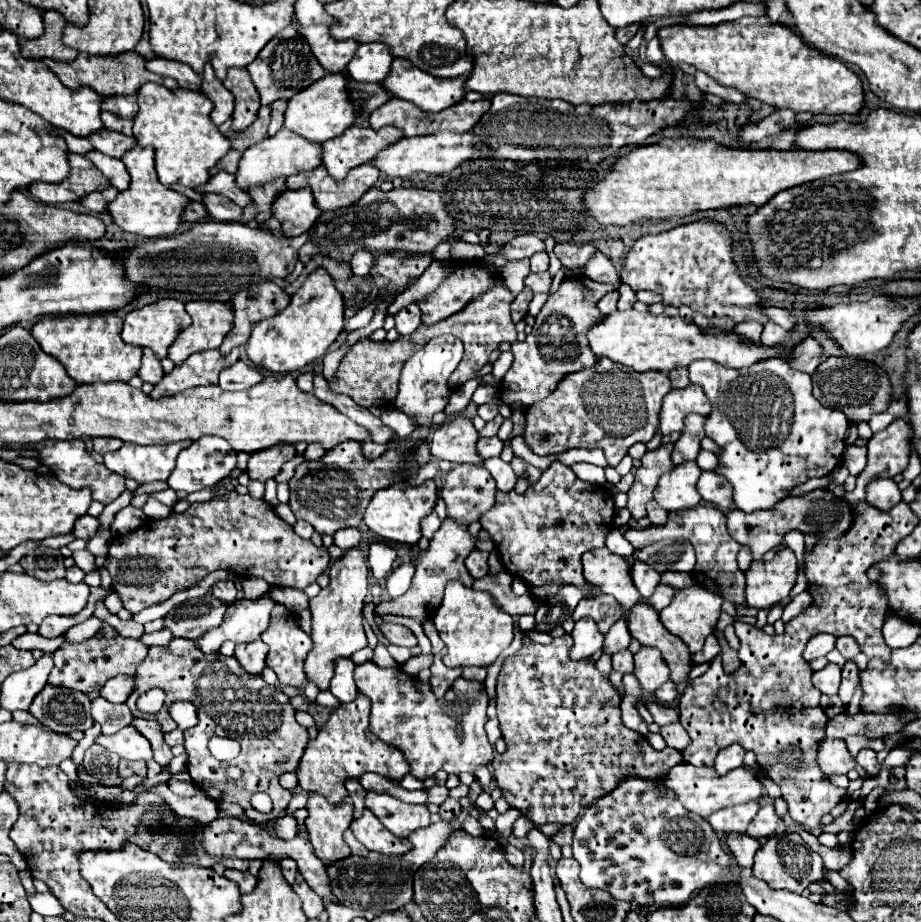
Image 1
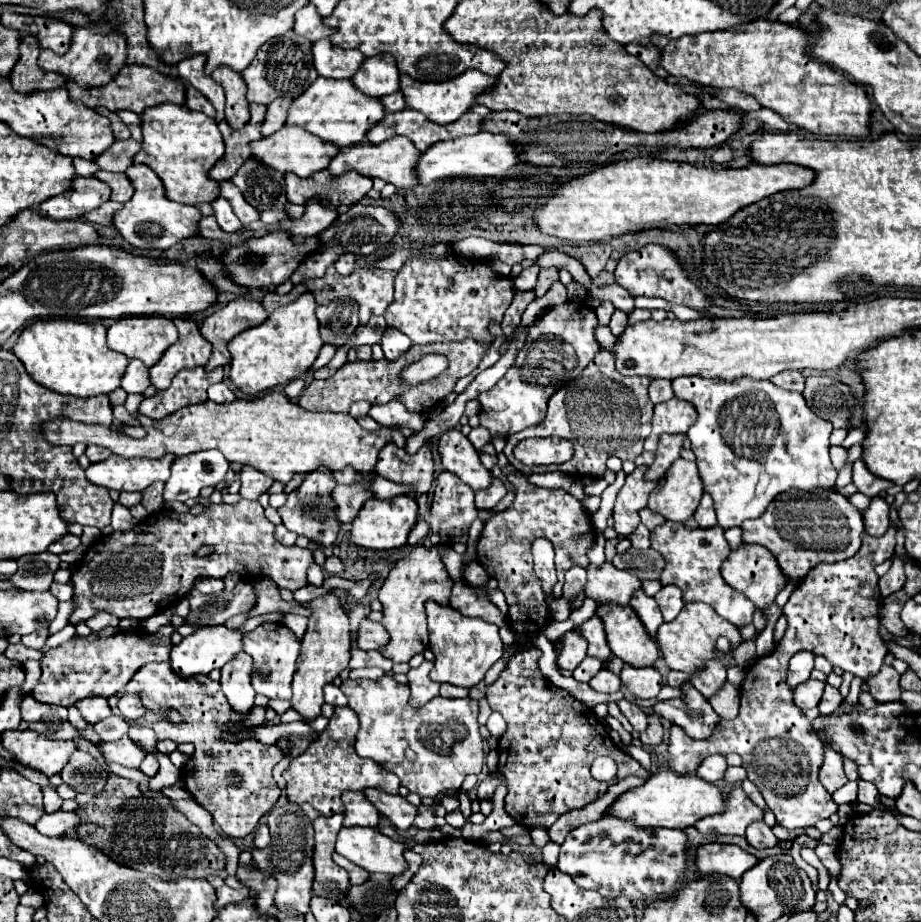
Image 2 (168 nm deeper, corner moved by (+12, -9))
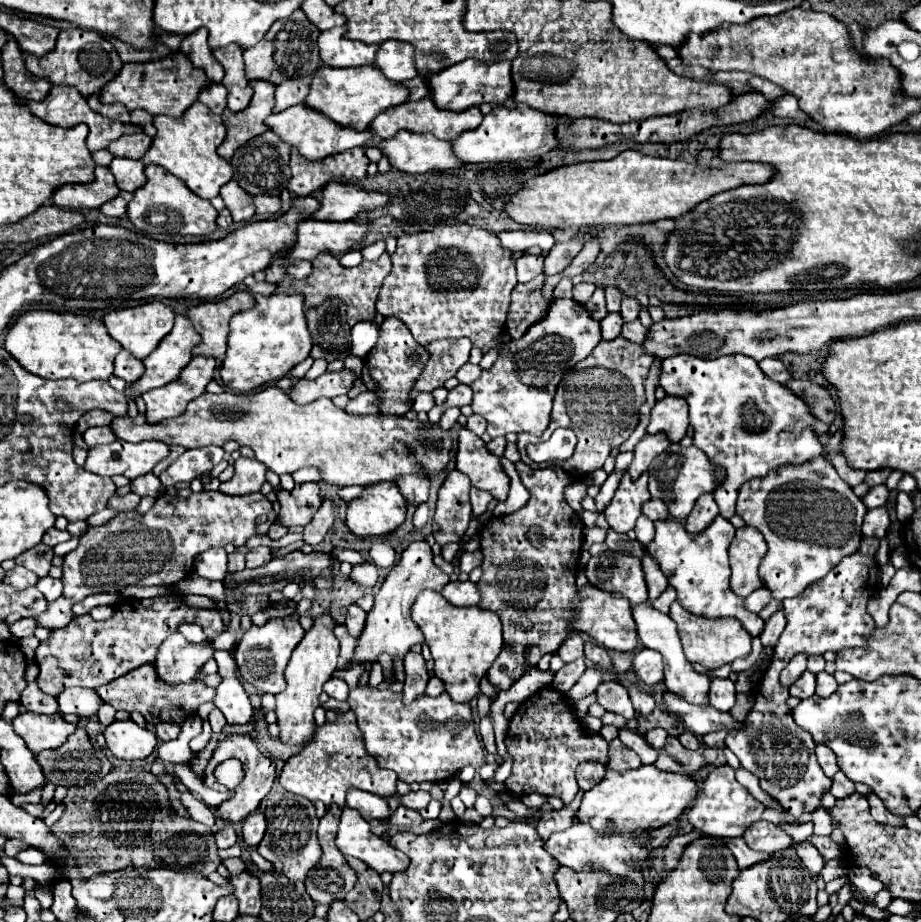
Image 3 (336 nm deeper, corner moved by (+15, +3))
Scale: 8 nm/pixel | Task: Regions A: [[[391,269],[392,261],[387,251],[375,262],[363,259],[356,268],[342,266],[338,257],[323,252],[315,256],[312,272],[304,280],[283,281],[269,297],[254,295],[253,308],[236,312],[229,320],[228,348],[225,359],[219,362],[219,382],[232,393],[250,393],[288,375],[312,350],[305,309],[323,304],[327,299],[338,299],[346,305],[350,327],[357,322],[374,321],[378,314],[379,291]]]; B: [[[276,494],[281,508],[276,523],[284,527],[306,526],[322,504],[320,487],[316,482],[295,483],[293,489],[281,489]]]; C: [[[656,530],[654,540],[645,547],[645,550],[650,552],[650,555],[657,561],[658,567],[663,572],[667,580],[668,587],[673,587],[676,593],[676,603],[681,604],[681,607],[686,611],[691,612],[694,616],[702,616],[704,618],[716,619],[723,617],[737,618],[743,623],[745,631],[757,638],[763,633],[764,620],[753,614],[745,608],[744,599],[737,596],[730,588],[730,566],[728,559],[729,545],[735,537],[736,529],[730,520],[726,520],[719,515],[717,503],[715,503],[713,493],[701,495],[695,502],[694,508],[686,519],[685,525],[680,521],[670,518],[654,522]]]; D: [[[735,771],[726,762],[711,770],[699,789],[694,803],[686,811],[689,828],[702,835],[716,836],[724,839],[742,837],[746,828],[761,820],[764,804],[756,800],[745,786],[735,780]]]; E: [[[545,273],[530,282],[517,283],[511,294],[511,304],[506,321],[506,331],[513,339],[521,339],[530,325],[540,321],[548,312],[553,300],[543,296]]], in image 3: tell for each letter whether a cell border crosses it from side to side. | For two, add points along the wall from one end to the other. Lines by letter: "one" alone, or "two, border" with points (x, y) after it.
A: two, border (276, 293), (298, 293), (303, 299), (306, 308)
B: one
C: two, border (718, 514), (707, 527), (697, 533), (691, 533), (684, 525)
D: one
E: one

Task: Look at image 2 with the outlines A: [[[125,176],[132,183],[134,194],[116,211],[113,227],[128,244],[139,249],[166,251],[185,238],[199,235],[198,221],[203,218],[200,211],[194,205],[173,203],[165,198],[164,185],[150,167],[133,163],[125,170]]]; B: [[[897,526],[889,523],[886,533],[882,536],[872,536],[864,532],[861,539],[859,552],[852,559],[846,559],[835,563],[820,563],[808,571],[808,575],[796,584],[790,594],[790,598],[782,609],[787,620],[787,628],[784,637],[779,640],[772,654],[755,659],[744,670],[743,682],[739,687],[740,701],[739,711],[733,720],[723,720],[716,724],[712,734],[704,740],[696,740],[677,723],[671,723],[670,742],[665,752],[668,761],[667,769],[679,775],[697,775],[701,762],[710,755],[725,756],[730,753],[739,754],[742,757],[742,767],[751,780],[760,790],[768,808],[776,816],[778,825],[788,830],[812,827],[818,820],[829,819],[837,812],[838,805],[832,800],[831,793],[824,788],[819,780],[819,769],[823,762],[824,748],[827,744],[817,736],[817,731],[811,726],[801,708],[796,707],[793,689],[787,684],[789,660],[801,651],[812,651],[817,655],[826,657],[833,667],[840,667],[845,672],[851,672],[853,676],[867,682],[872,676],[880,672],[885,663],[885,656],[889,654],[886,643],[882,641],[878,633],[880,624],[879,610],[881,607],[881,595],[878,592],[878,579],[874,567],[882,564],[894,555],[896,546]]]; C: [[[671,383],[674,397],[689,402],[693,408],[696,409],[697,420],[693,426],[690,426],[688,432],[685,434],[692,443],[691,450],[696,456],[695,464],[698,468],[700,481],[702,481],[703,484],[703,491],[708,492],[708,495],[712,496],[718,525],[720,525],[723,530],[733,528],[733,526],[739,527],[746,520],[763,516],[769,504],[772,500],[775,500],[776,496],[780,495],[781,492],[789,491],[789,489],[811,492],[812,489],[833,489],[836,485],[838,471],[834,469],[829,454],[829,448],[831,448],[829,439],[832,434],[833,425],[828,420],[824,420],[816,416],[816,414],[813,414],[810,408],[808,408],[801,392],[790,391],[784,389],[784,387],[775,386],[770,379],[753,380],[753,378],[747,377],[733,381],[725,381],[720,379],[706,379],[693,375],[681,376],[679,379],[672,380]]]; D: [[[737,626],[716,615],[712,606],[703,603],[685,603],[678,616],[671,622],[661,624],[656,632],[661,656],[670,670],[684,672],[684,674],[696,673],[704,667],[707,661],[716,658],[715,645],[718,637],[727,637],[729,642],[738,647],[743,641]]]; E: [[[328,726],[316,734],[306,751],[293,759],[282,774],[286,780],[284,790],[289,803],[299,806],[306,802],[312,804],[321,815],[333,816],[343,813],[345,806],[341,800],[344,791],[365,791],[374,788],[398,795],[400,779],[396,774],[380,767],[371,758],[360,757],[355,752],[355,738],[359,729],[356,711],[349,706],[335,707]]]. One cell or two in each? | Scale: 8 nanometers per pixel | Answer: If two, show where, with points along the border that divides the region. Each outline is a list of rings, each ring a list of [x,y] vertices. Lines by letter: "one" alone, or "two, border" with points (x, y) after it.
A: one
B: one
C: one
D: one
E: one

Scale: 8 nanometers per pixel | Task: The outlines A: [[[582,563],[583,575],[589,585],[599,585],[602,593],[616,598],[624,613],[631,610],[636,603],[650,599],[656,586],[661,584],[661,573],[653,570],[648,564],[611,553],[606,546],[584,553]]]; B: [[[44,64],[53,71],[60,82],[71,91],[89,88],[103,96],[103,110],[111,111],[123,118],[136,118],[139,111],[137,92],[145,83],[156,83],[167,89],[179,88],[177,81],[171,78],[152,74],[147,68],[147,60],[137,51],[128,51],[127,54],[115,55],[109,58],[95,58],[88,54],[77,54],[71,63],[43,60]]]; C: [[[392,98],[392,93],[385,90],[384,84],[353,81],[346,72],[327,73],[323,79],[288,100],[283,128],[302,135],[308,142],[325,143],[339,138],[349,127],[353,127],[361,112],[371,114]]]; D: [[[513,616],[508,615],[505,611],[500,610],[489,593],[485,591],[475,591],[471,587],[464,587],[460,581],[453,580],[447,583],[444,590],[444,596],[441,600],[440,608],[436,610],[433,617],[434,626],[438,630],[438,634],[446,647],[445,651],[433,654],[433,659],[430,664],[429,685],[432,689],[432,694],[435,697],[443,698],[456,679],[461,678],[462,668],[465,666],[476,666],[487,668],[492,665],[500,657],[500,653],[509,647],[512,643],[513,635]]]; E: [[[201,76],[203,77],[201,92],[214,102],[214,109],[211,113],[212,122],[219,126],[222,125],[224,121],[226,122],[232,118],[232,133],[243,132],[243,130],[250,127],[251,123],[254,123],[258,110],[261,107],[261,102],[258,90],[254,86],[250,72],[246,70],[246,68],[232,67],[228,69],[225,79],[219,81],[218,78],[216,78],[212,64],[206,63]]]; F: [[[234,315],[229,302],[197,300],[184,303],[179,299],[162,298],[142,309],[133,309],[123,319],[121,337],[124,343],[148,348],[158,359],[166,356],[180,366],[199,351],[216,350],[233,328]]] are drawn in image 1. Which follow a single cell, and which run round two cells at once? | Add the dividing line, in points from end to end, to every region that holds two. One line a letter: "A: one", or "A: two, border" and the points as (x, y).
A: two, border (632, 560), (631, 579), (643, 599)
B: two, border (136, 94), (119, 95), (103, 97)
C: two, border (349, 78), (348, 89), (350, 96), (361, 111)
D: two, border (444, 652), (441, 660), (447, 666), (459, 666), (461, 668)
E: two, border (223, 81), (222, 83), (229, 90), (234, 100), (231, 117)
F: two, border (185, 303), (185, 311), (189, 315), (191, 322), (168, 347), (167, 356)

